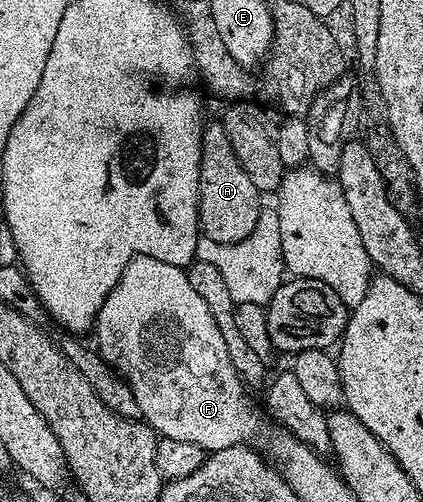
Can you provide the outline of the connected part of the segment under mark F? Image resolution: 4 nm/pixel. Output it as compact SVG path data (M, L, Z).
M137 255L123 269L119 281L103 301L103 305L97 311L95 320L95 350L126 383L129 384L131 393L135 393L137 410L140 418L148 423L158 436L174 439L175 441L191 441L194 445L199 445L206 453L212 453L219 449L236 447L248 444L249 439L257 435L257 430L261 427L261 411L257 408L257 403L248 395L247 384L239 377L235 365L231 365L231 357L227 357L227 345L223 341L223 333L219 333L219 325L215 325L215 317L211 317L211 309L207 309L207 304L203 302L203 297L195 293L191 285L188 274L182 268L171 265L167 261L159 261L150 255Z

